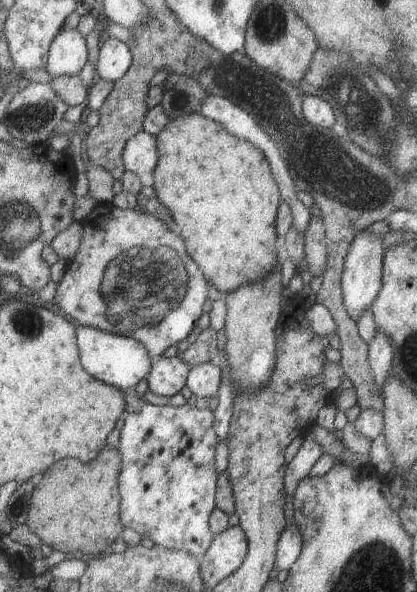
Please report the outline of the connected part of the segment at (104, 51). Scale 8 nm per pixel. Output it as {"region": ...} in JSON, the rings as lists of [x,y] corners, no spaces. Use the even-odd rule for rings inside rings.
{"region":[[[106,37],[100,46],[95,67],[97,79],[115,83],[132,67],[132,49],[120,40]]]}

